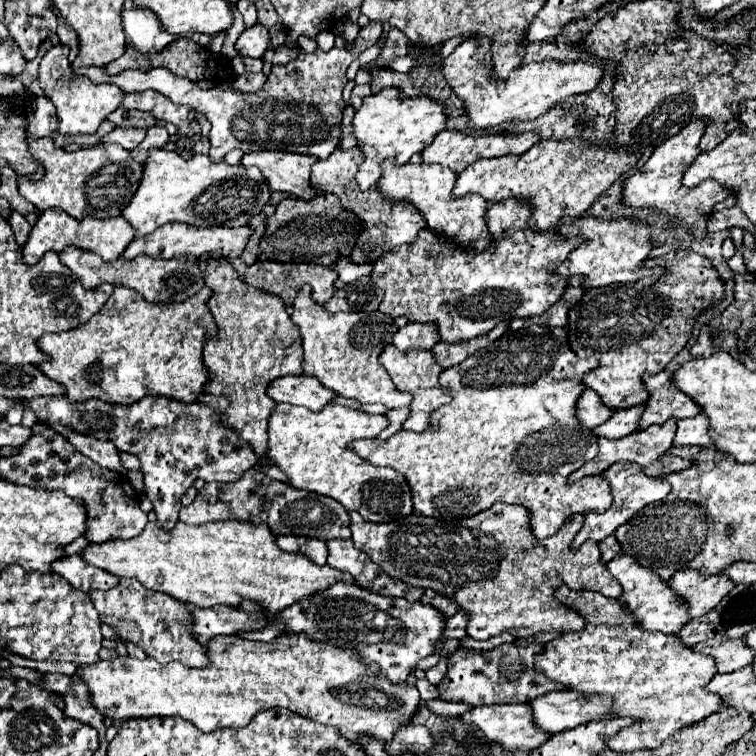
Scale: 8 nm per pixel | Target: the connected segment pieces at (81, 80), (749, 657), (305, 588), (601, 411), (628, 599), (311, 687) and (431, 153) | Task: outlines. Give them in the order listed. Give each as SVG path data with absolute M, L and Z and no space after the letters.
M53 46L39 66L39 82L45 96L55 104L61 134L95 134L101 122L119 108L125 92L115 84L93 84L87 76L77 76L69 66L69 46Z
M709 640L709 642L701 642L701 644L693 646L693 650L711 654L717 660L719 672L735 672L753 662L753 652L749 650L749 646L745 646L745 640Z
M149 522L137 538L91 544L81 554L85 562L101 570L119 578L137 578L145 588L169 594L179 602L209 608L219 604L239 606L243 600L251 600L269 618L335 582L355 584L347 572L327 564L317 566L301 552L281 550L265 522L207 522L201 526L177 522L171 532L159 528L157 522Z
M585 388L585 392L581 394L579 398L579 404L577 404L577 418L579 422L587 428L597 428L601 426L603 422L607 422L613 414L613 408L605 406L601 396L597 392L593 392L591 388Z
M621 554L617 558L613 558L607 564L609 572L619 580L619 584L623 586L623 604L627 606L627 610L639 620L639 626L645 630L659 630L665 634L677 634L687 622L689 622L689 612L687 606L683 602L681 596L673 594L673 590L669 588L667 580L661 580L657 572L653 572L647 566L641 566L637 562L637 558Z
M287 634L271 642L253 642L239 636L217 636L207 646L211 664L207 668L187 668L181 662L159 664L153 658L137 660L131 656L119 656L117 660L99 660L89 666L79 666L77 676L89 686L91 702L107 718L129 720L149 716L181 716L193 722L203 732L217 728L243 728L251 718L269 708L287 708L295 714L311 718L319 724L335 726L345 738L359 742L361 736L393 740L395 730L409 724L419 708L419 690L407 682L393 684L381 678L381 672L373 664L365 664L355 650L337 648L333 644L311 640L307 634Z
M443 130L437 134L433 144L423 150L423 162L427 162L427 164L437 162L459 174L461 170L465 170L469 164L473 164L479 158L521 154L527 148L531 148L535 142L537 142L537 138L533 138L533 134L479 134L479 136L473 136L473 134L465 134L461 130Z

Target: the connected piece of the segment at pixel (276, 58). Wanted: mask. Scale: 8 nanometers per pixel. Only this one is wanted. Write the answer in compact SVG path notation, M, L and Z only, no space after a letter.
M281 46L281 48L269 48L269 52L265 52L263 62L271 62L271 64L287 64L291 60L295 60L299 54L299 48L291 48L291 46Z

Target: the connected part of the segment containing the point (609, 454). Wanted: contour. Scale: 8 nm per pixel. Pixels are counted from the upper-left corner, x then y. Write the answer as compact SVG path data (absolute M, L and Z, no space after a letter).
M669 418L669 422L665 422L663 426L649 426L647 430L637 430L625 438L617 438L617 440L609 440L609 438L601 438L599 440L599 454L587 462L583 468L579 468L577 472L573 472L569 476L569 484L583 478L583 476L593 476L593 474L603 474L609 466L617 464L617 462L637 462L645 472L655 470L653 476L665 476L671 472L679 471L681 468L691 466L691 460L681 460L680 457L675 456L675 466L672 465L672 456L669 454L669 448L673 446L673 438L677 432L677 420Z

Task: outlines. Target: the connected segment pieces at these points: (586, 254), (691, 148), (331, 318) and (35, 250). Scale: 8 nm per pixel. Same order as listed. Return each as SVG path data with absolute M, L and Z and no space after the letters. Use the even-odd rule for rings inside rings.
M563 218L559 222L559 226L555 228L555 232L561 232L563 236L581 234L581 236L587 238L587 242L581 244L577 250L573 250L567 256L567 260L557 268L557 274L561 274L565 278L575 276L575 274L587 276L587 278L584 277L583 282L585 289L605 287L607 282L608 284L632 282L631 274L645 268L645 260L649 260L649 252L655 248L655 244L653 244L653 240L649 236L649 224L641 222L641 220L635 222L635 220L629 220L629 218L611 220L611 222L603 220L603 218L577 218L577 220ZM617 274L618 277L615 278ZM588 278L591 278L591 280Z
M691 120L677 136L661 142L655 148L653 156L645 162L645 166L625 182L623 204L631 206L631 208L663 210L669 218L685 222L697 236L703 236L705 224L713 212L713 206L723 202L729 196L729 190L725 190L725 186L721 186L719 182L713 182L713 178L709 178L707 182L701 182L699 186L693 186L693 188L681 186L681 178L683 178L685 170L689 168L693 158L697 158L701 154L699 140L701 140L703 132L705 132L705 122Z
M303 286L295 298L291 320L299 326L303 338L303 370L309 376L315 376L323 386L337 392L343 398L355 398L361 404L381 402L389 408L409 406L409 394L399 394L389 378L387 370L379 364L381 350L391 344L397 326L387 314L355 314L355 312L337 312L331 314L311 298L311 286Z
M51 208L51 210L41 212L39 222L33 226L29 240L23 246L23 258L27 264L37 264L45 252L49 252L49 250L61 252L67 244L75 244L83 250L91 250L91 252L99 254L101 258L105 258L105 262L109 262L109 260L119 258L133 238L135 238L133 226L129 226L129 222L125 222L125 218L121 218L121 216L105 218L105 220L85 216L83 220L75 220L69 214L65 214L61 208Z

